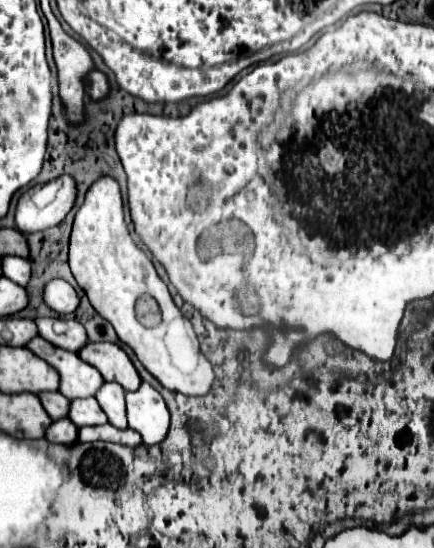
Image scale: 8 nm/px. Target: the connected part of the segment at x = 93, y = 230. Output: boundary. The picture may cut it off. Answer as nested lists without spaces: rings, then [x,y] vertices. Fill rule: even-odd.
[[[103,177],[89,187],[73,221],[69,265],[95,311],[115,327],[117,337],[133,349],[141,365],[165,389],[187,397],[201,397],[209,393],[215,381],[213,367],[199,349],[191,321],[173,303],[169,289],[157,275],[151,259],[135,245],[123,217],[123,199],[115,179]],[[141,295],[149,295],[159,303],[163,321],[157,327],[149,329],[137,321],[135,303]]]

